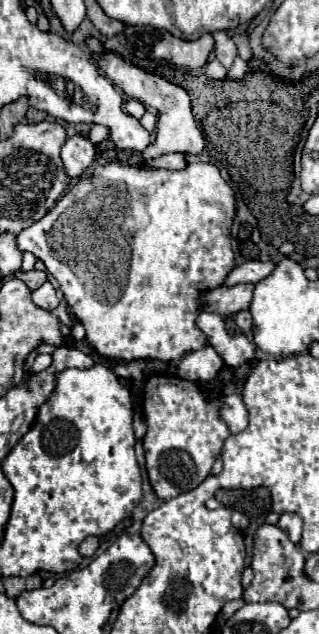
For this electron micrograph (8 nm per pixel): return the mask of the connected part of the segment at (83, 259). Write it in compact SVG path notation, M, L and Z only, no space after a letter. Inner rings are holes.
M110 161L108 165L98 165L90 177L70 187L40 221L20 231L16 245L20 251L30 251L44 261L60 283L66 303L84 325L86 339L100 355L116 361L174 361L206 345L206 337L196 329L198 291L200 287L222 285L234 267L234 251L230 247L234 215L236 195L214 165L196 161L184 171L168 171ZM138 201L144 203L146 211L138 211L132 205Z

